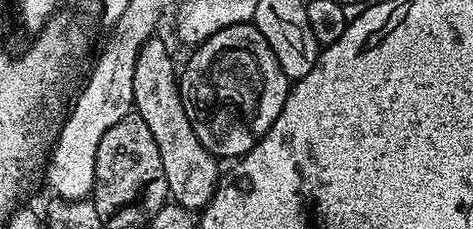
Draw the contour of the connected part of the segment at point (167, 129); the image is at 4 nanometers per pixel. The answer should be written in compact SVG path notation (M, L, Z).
M151 36L137 55L133 77L133 110L146 123L158 146L171 200L187 211L196 213L211 201L220 178L220 166L217 158L199 143L190 126L190 119L182 106L177 68L174 69L168 49L159 37Z

